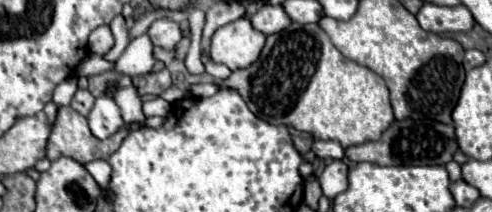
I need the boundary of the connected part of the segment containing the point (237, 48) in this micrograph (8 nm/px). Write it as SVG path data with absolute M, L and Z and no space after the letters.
M247 17L237 19L219 27L209 45L209 59L213 63L223 63L229 69L249 67L261 53L265 43L265 35L255 31Z

